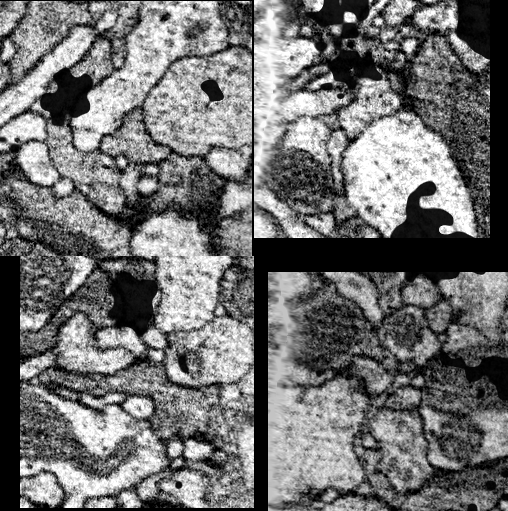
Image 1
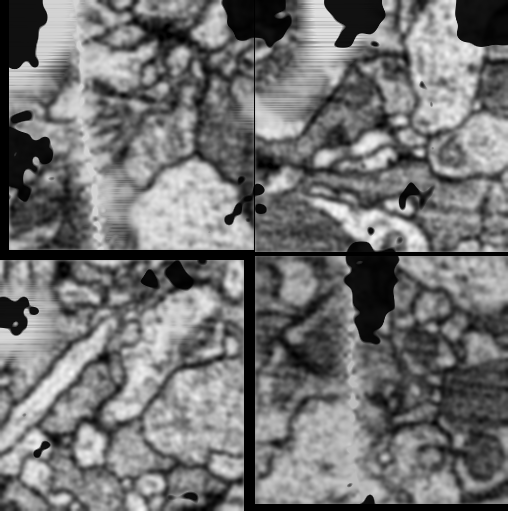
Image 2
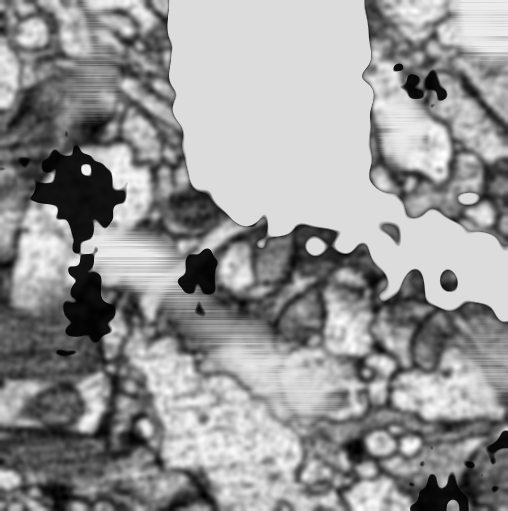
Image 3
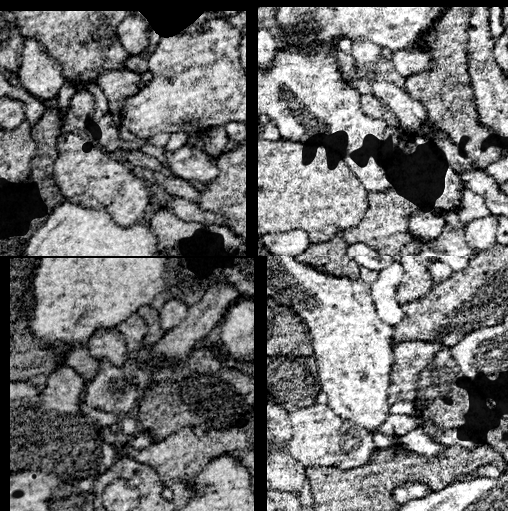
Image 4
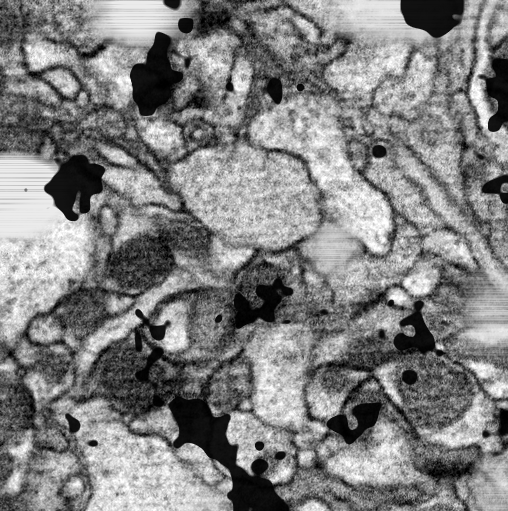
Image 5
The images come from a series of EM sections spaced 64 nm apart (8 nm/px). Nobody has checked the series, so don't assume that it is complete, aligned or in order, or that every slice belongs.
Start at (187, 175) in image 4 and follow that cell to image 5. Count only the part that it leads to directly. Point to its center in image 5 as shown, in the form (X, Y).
(164, 137)

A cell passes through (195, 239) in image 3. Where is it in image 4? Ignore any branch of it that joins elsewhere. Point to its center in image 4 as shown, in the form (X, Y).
(175, 311)

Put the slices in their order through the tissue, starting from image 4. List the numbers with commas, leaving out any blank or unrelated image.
4, 2, 1, 5, 3

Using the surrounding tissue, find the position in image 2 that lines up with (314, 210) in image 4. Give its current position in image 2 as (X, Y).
(196, 430)

